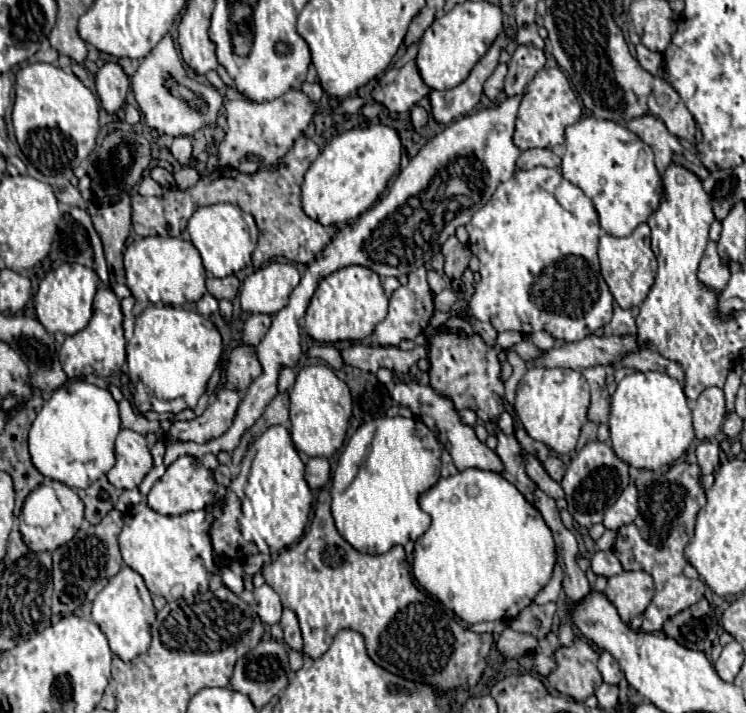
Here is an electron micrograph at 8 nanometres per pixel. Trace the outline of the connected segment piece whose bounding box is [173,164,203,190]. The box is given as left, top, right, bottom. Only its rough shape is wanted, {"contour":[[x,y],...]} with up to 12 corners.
{"contour":[[191,164],[175,170],[179,188],[193,186],[203,174]]}

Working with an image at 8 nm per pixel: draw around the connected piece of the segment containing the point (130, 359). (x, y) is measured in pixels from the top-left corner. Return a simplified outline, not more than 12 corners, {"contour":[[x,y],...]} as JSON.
{"contour":[[147,306],[127,372],[193,410],[223,354],[193,310]]}

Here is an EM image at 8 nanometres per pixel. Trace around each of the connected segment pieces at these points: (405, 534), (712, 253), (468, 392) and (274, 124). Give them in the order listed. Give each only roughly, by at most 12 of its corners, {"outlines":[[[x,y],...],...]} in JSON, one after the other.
{"outlines":[[[419,420],[364,422],[331,513],[363,554],[421,538],[441,444]],[[715,242],[699,262],[699,282],[721,292],[729,282],[729,268],[721,266]],[[473,336],[429,338],[429,386],[495,424],[503,364]],[[303,92],[225,102],[219,166],[277,166],[315,114]]]}

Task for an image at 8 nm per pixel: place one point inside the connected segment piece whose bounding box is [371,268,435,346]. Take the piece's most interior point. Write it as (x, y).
(411, 306)

